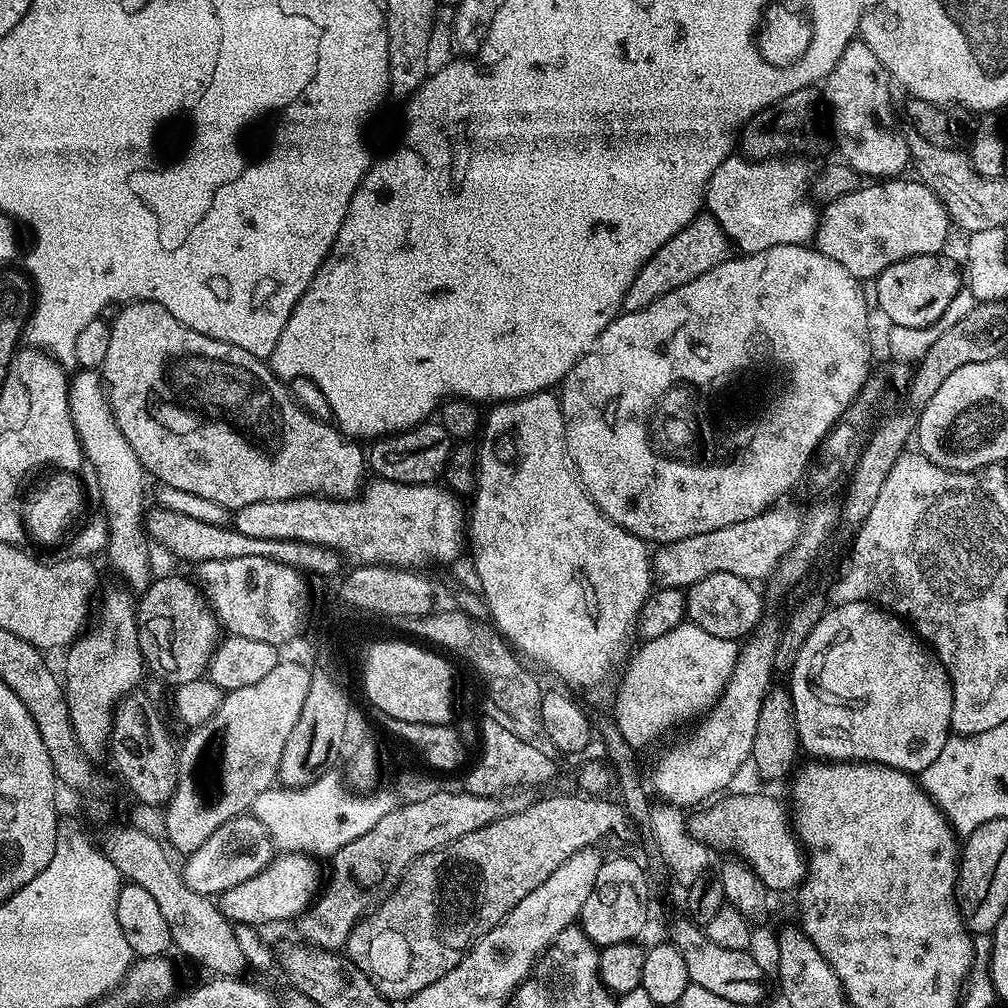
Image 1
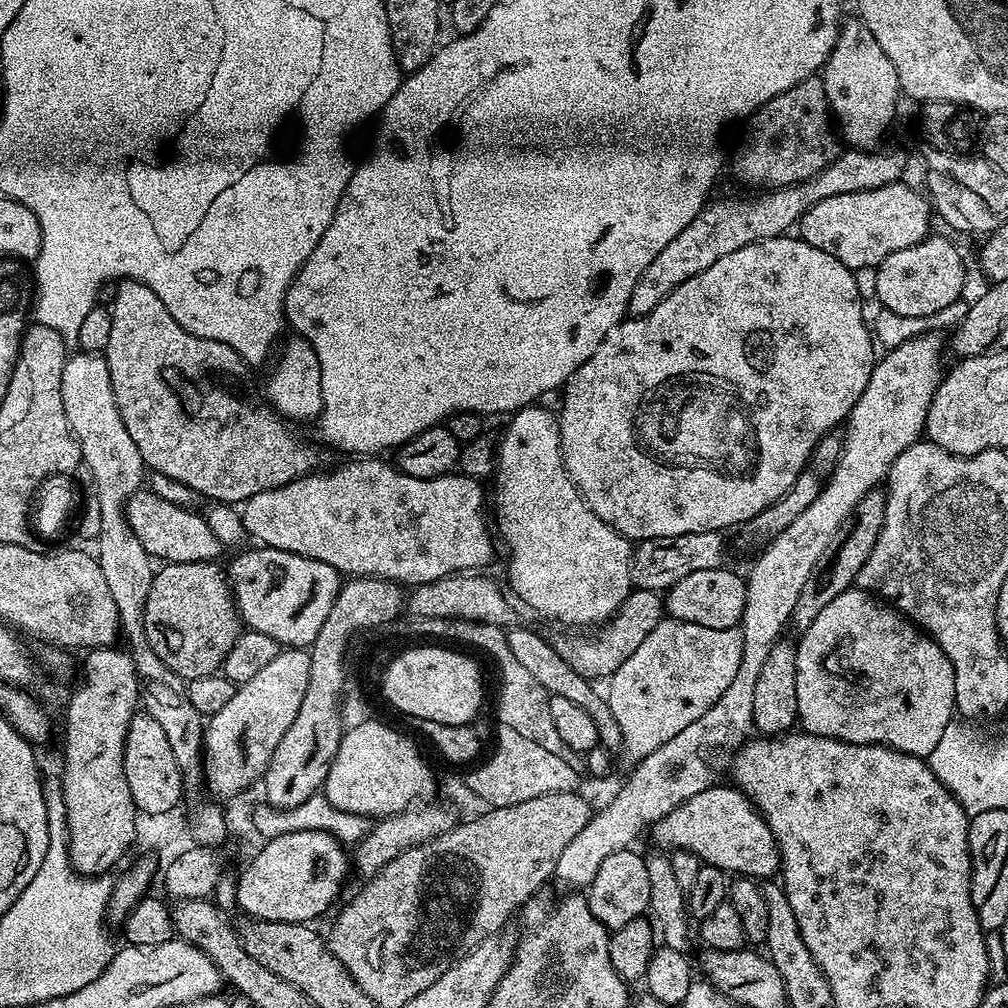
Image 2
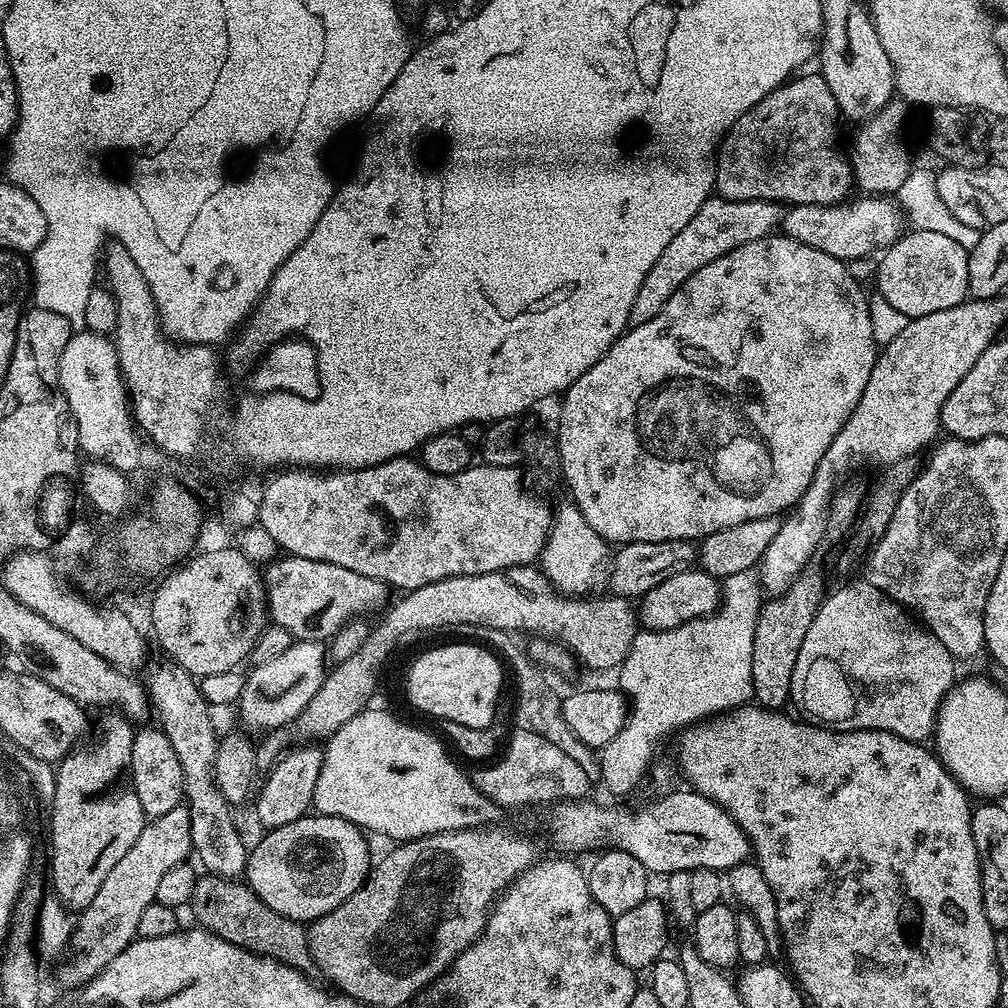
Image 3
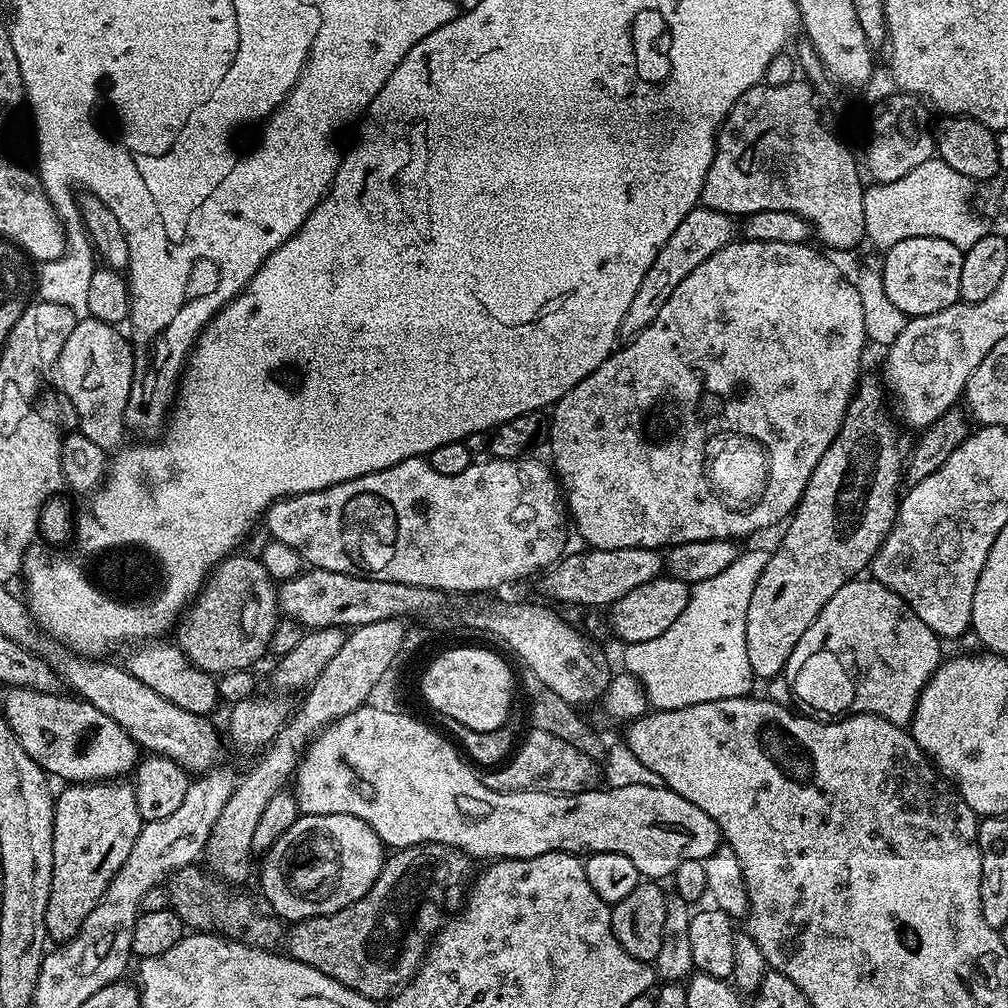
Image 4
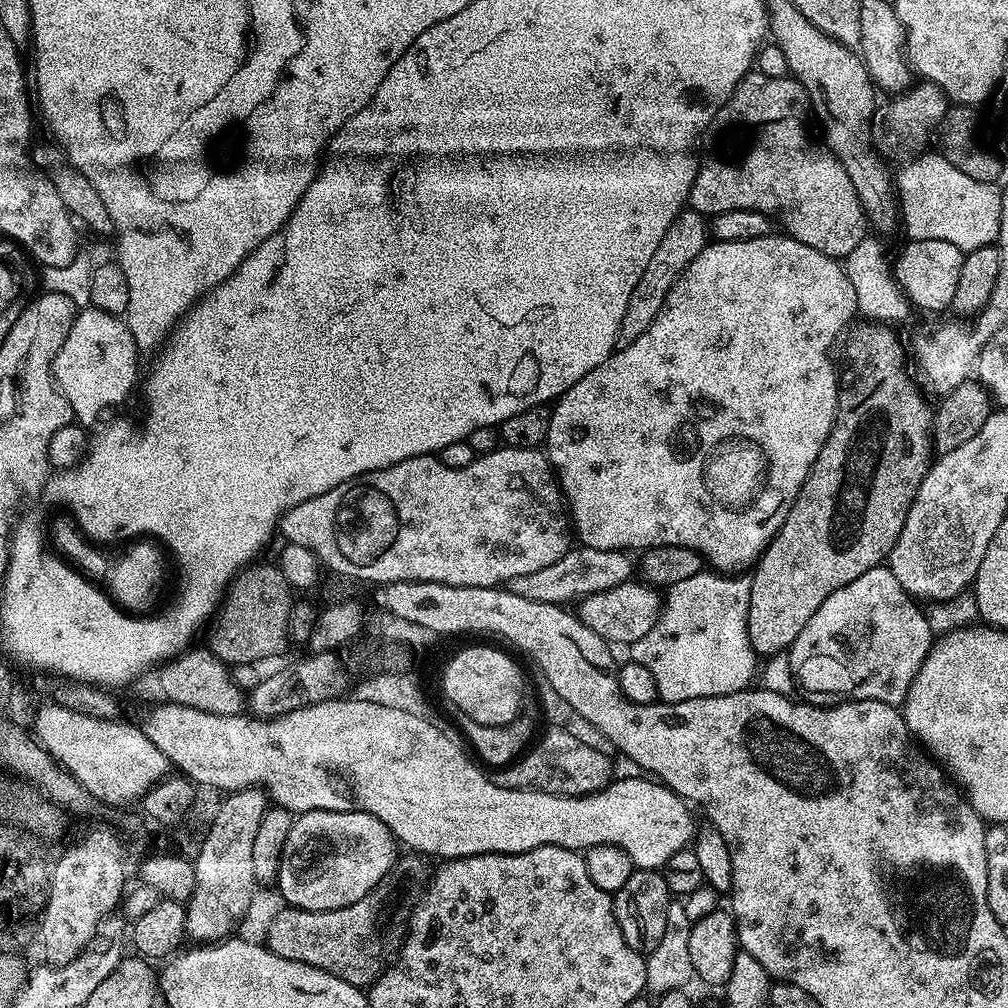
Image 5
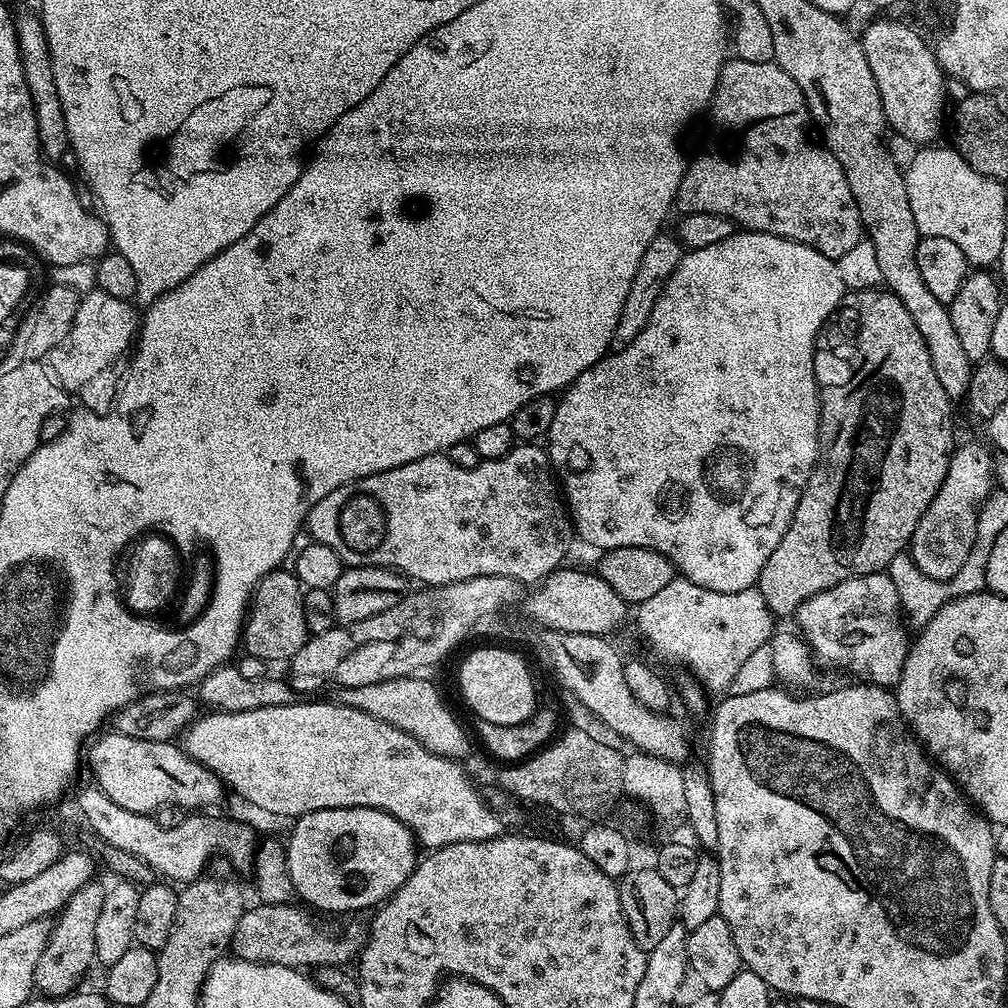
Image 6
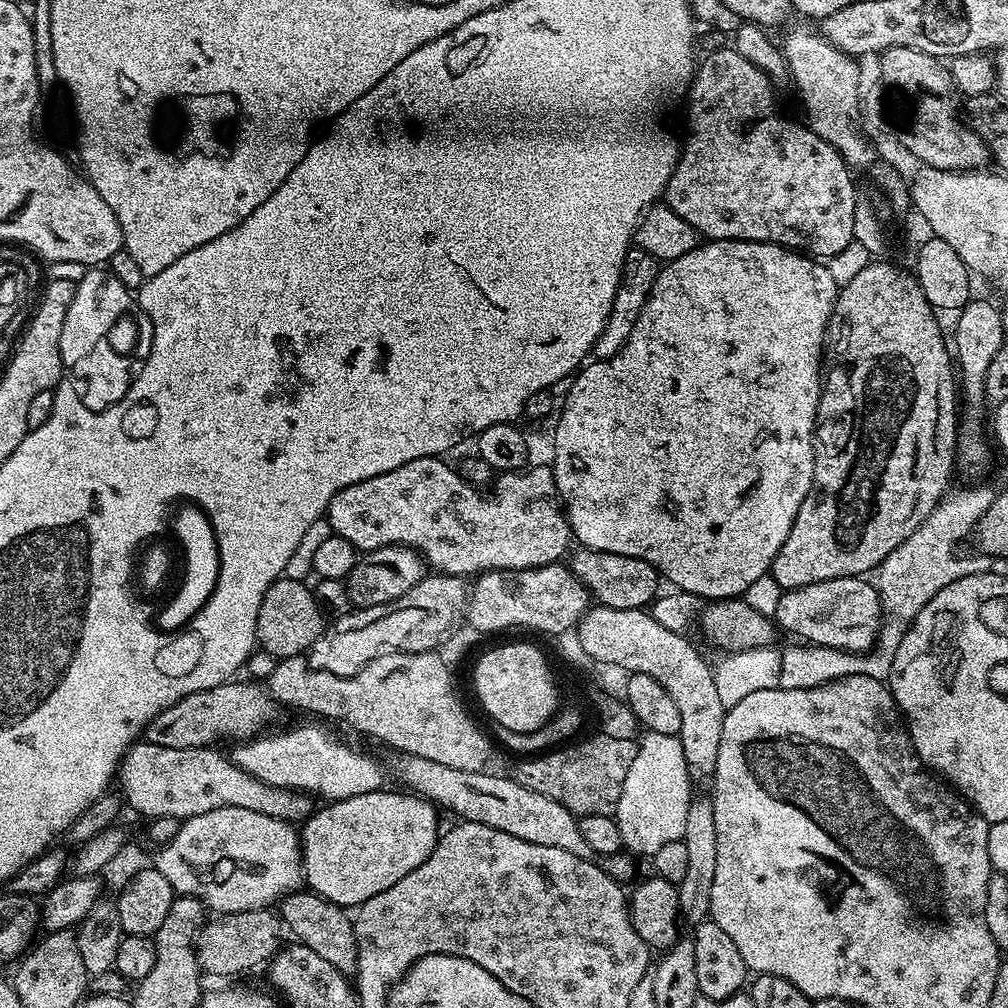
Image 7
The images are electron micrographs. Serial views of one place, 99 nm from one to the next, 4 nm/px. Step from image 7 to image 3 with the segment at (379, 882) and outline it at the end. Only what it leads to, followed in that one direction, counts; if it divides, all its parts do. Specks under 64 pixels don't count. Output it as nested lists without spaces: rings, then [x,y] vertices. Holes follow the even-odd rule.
[[[306,815],[263,833],[258,846],[248,853],[246,883],[270,910],[309,923],[336,909],[367,880],[372,857],[365,839],[363,831],[345,819]]]

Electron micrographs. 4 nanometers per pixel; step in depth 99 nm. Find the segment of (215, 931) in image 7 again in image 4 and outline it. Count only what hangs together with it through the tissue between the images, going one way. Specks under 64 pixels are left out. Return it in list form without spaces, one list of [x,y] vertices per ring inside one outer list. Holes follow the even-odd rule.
[[[415,844],[393,851],[385,859],[377,880],[364,897],[336,913],[295,921],[286,932],[287,955],[306,966],[314,966],[314,970],[322,970],[322,974],[334,978],[334,982],[342,982],[342,986],[366,998],[377,1002],[387,1001],[415,976],[423,964],[426,949],[445,919],[443,908],[461,907],[466,881],[473,875],[472,864],[473,861],[460,849],[445,844]]]

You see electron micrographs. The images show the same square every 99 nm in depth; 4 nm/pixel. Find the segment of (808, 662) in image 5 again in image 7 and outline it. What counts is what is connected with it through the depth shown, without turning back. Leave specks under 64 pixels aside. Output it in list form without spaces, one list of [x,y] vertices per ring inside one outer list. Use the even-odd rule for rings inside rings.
[[[843,576],[826,582],[814,582],[810,586],[787,589],[776,607],[775,623],[783,631],[785,628],[786,631],[801,636],[801,641],[832,648],[841,647],[844,635],[852,628],[858,637],[863,638],[862,648],[871,649],[882,622],[882,609],[875,583],[867,584],[866,581],[859,576]]]

